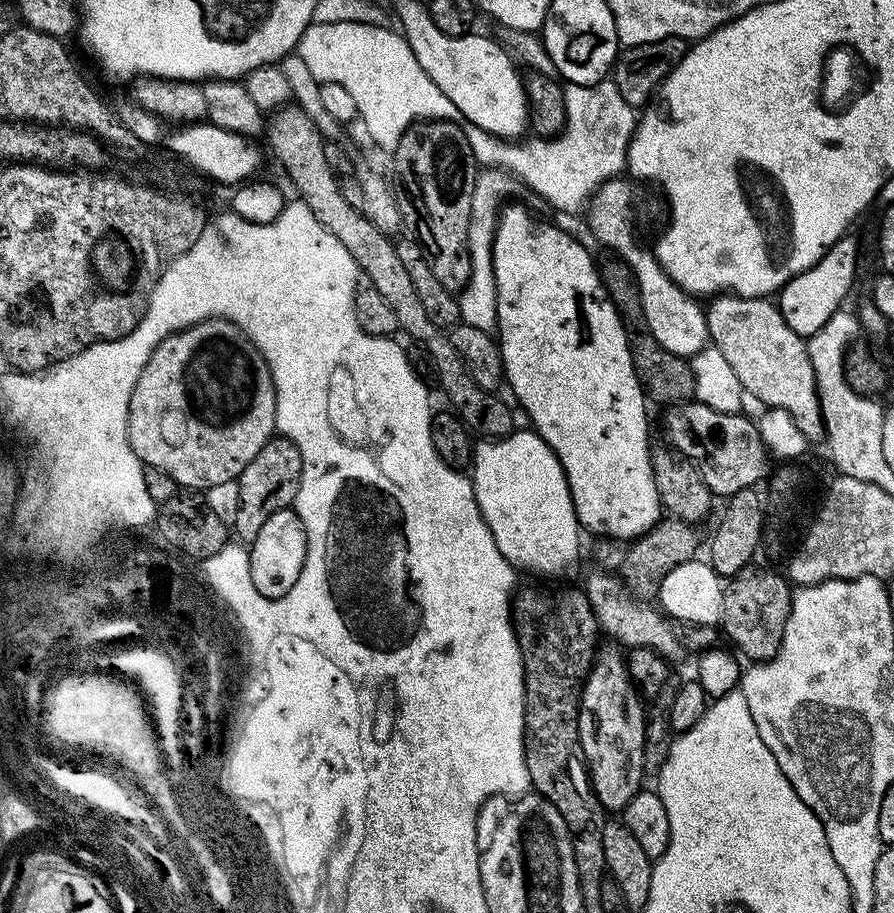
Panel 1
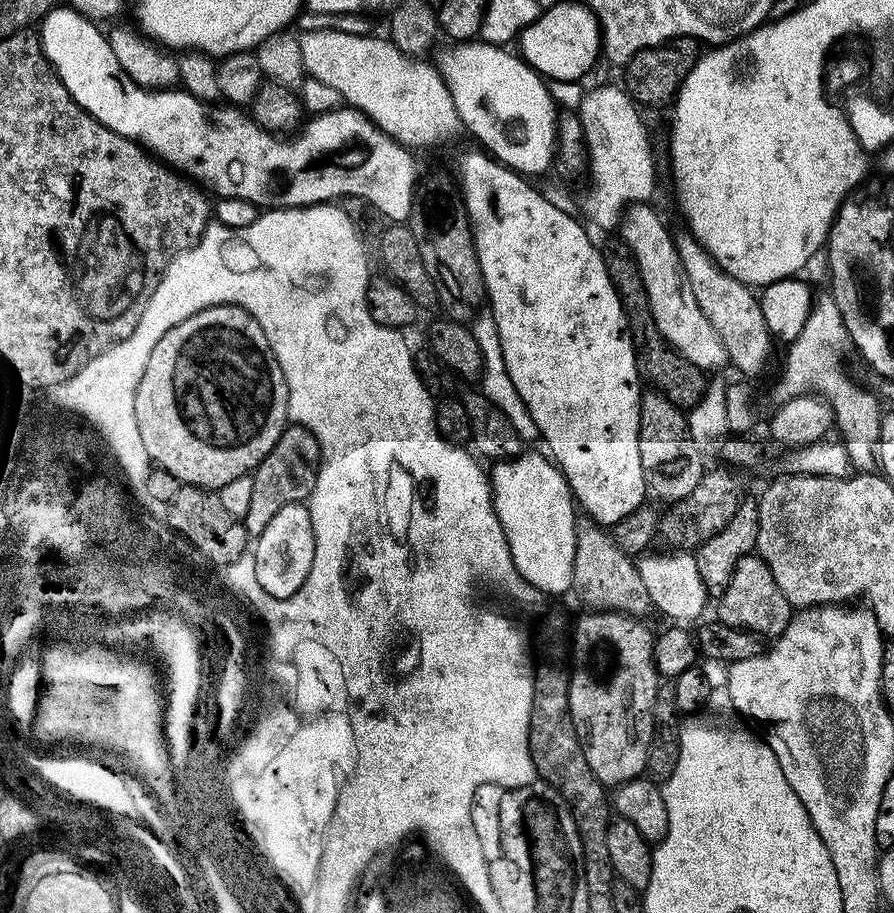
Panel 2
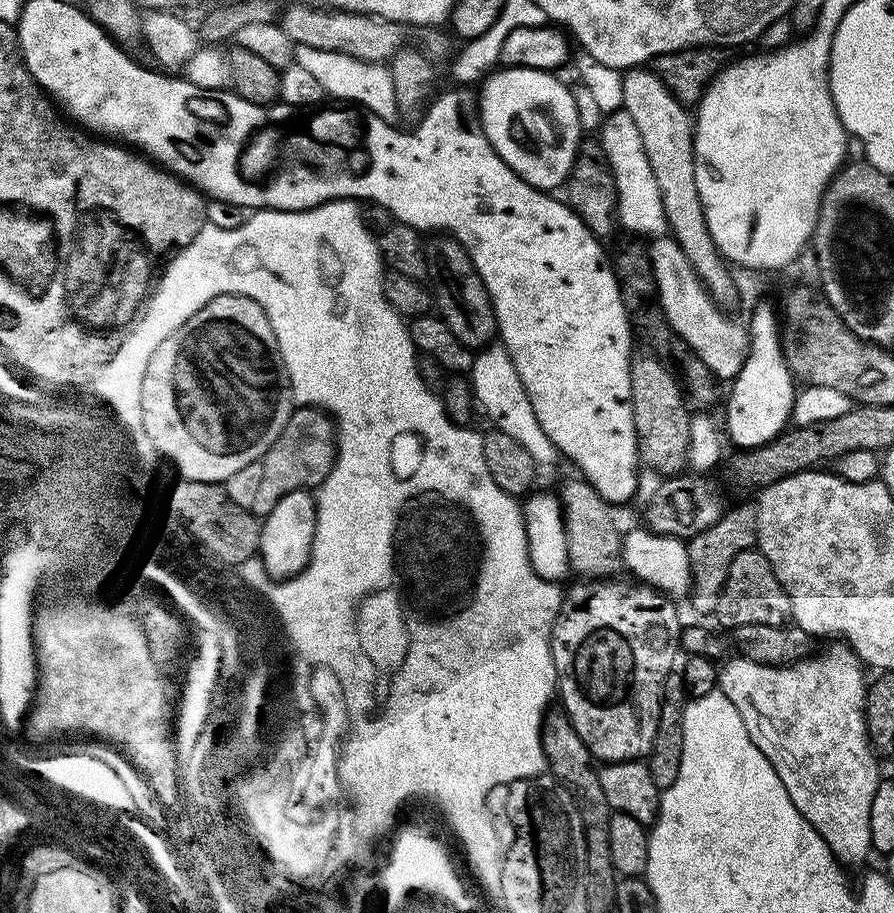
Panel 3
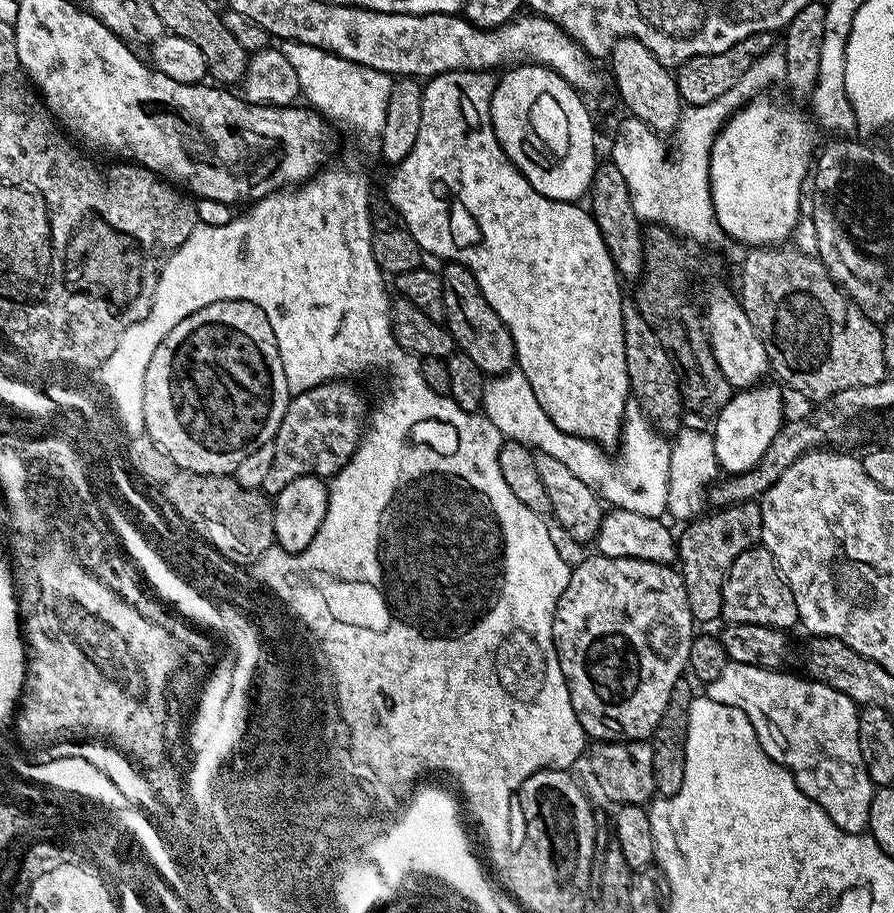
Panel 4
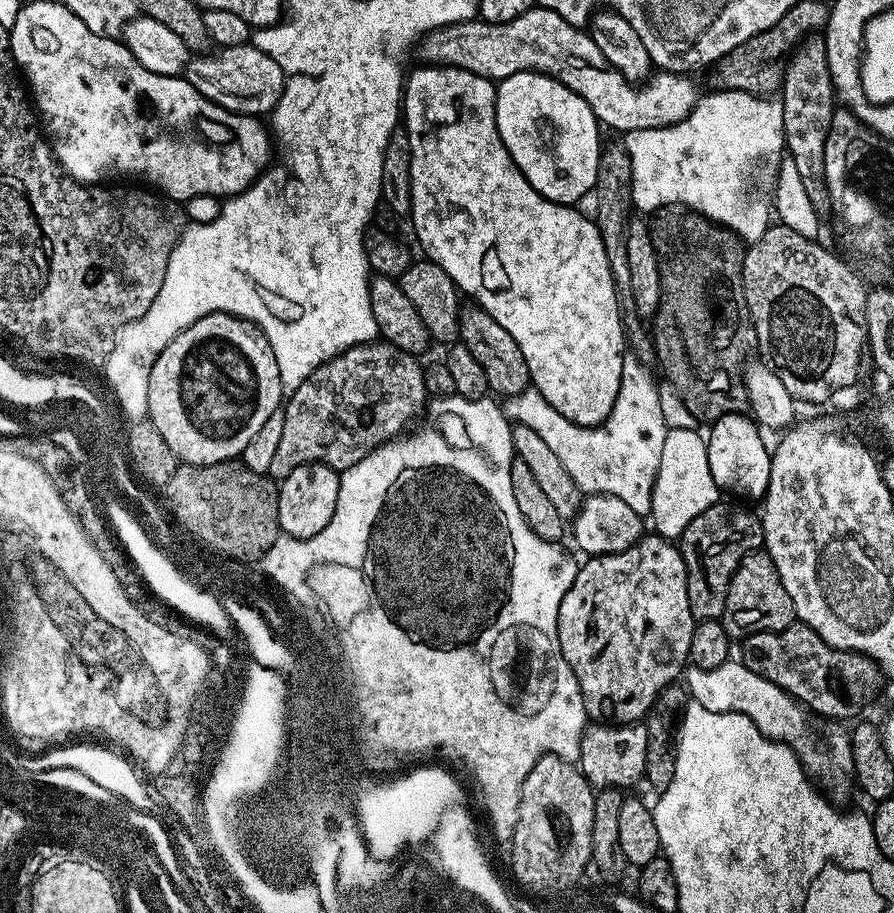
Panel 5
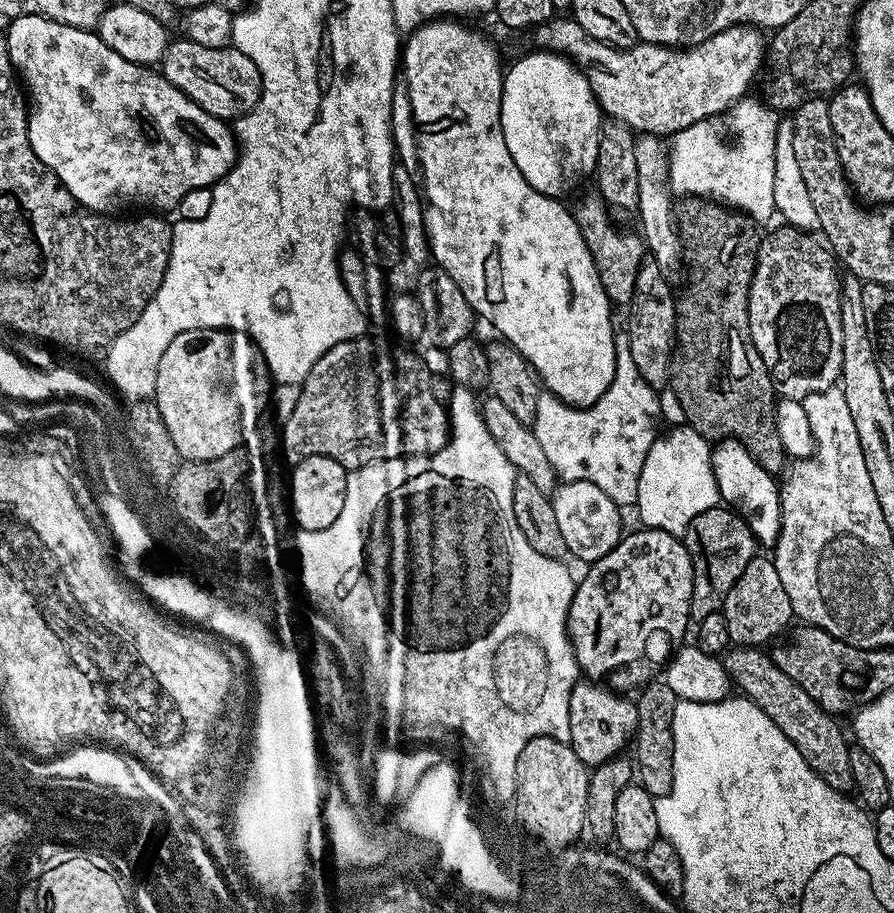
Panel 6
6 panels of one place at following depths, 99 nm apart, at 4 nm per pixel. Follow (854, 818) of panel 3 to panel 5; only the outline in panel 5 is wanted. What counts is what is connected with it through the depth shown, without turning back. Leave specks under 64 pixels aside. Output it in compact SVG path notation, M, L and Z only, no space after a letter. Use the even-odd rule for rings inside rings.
M729 658L722 666L714 666L714 670L689 667L686 672L686 691L695 703L706 706L706 710L737 712L748 716L764 736L788 745L804 765L805 772L829 797L840 801L854 792L852 737L845 725L828 722L819 732L814 725L808 724L809 709L774 682L751 672L739 659Z

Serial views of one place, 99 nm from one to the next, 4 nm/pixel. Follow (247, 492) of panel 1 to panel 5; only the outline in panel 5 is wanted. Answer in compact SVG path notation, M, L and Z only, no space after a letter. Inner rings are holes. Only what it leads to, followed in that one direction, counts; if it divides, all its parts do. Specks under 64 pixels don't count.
M373 342L356 344L338 353L333 360L319 364L310 378L302 382L302 386L291 389L283 405L282 439L278 441L278 450L270 461L267 475L279 482L303 464L325 464L343 470L362 462L362 458L366 458L380 445L396 439L409 427L407 424L411 422L415 412L425 411L426 401L429 399L420 363L417 357L411 356L406 350L398 350L398 346Z

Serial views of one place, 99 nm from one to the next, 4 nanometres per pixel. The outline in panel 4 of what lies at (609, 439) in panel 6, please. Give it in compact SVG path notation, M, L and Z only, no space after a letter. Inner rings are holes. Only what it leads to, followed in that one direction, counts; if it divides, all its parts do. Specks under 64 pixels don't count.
M518 370L485 379L482 414L498 426L504 440L524 444L539 454L550 454L550 458L570 466L573 474L581 482L586 482L590 490L597 492L605 505L657 518L667 513L672 445L667 435L657 431L639 404L629 402L624 408L624 429L620 432L617 456L613 460L594 441L558 430L558 426L546 418L546 410L542 410L538 398L534 398L534 390L530 390L526 374Z

